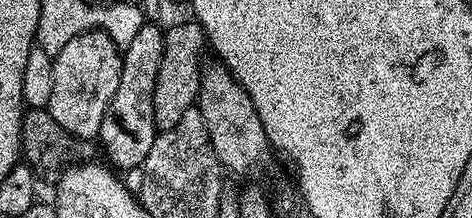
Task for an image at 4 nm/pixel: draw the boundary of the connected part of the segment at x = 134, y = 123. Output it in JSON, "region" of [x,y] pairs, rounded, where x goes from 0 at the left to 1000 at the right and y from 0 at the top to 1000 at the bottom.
{"region":[[[303,110],[290,133],[286,165],[269,179],[273,216],[263,216],[252,404],[244,404],[244,440],[235,440],[210,619],[210,656],[214,651],[225,716],[231,720],[229,757],[250,784],[282,780],[288,761],[290,775],[305,766],[311,697],[320,697],[320,661],[328,661],[333,638],[337,601],[328,569],[324,445],[337,294],[345,294],[347,197],[343,124]]]}

